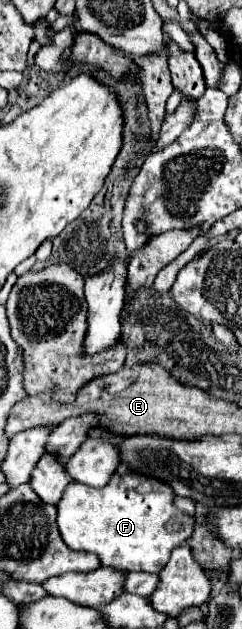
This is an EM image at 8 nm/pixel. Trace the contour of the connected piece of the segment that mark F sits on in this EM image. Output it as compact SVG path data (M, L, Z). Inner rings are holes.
M126 473L114 475L102 489L70 483L58 503L58 527L64 543L74 551L96 553L102 565L124 571L160 573L170 553L194 533L194 517L174 507L176 493L162 479Z

